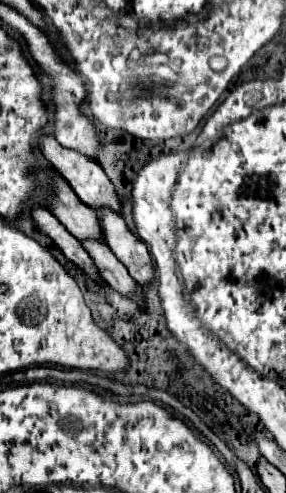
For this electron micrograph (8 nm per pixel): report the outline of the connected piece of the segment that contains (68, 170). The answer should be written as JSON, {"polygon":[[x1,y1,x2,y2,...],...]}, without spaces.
{"polygon":[[47,135,41,137,39,145,41,145,41,153,45,155,45,159,61,173,61,177,71,185,71,189,77,193,77,197,87,207,91,207,91,209,107,207,107,209,111,209,115,213,121,213,121,201,119,201,117,193,115,193,115,187,113,187,111,179,105,175,105,171,101,169,101,165,97,161,85,159,85,155,77,155,77,151,69,151,67,147,61,147,57,143,57,139,47,137]]}

